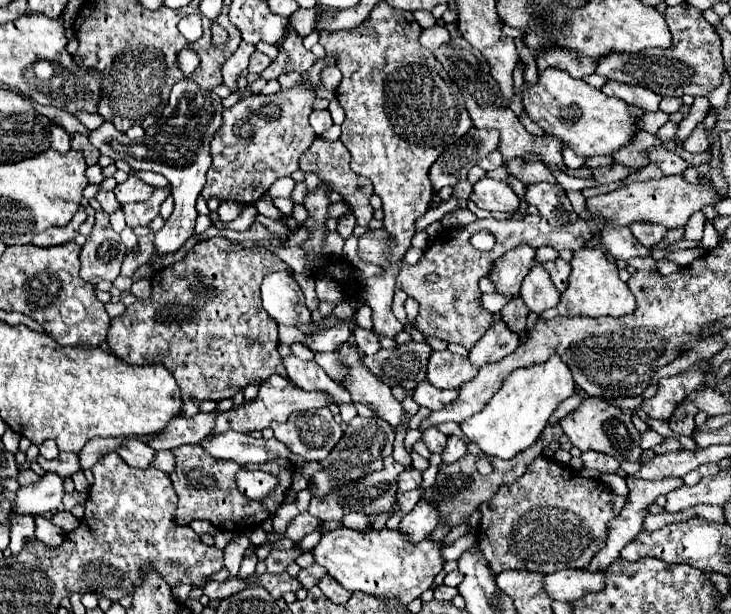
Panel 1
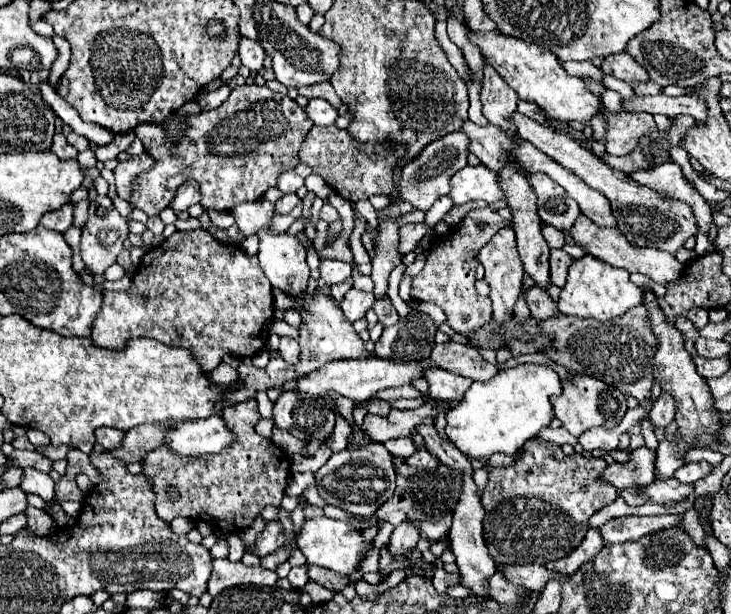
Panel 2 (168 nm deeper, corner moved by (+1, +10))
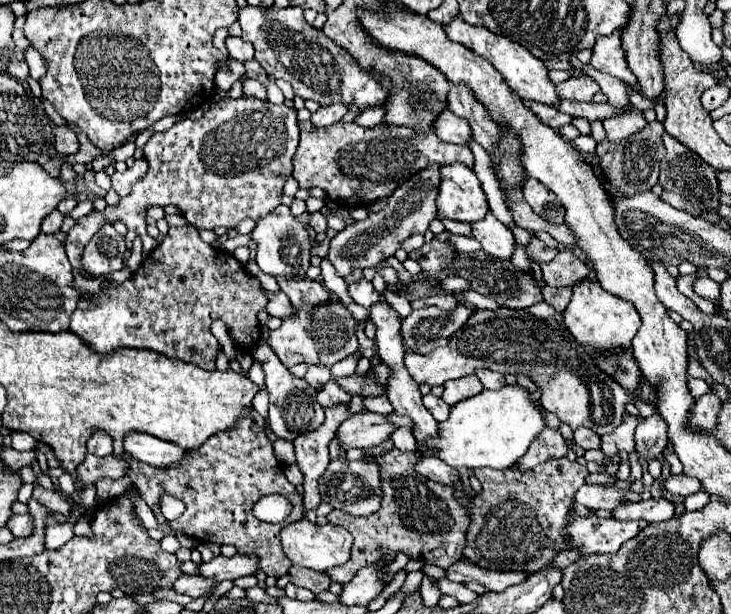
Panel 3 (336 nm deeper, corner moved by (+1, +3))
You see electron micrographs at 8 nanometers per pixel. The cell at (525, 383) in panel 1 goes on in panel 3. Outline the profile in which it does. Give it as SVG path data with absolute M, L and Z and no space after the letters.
M508 384L502 390L482 390L478 396L452 406L450 418L438 424L438 458L452 468L512 468L526 454L532 440L546 428L540 400L530 398L530 390L520 384Z

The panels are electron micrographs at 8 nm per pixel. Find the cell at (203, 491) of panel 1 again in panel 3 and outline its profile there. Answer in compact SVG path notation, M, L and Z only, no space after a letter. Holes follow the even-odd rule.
M250 408L250 416L244 416L234 424L230 432L218 432L218 436L210 436L202 448L188 452L180 462L158 468L150 464L142 464L140 460L130 462L128 476L134 482L134 488L140 492L144 502L152 508L158 524L162 526L166 518L160 514L160 494L170 492L184 500L184 514L170 522L172 530L180 530L190 538L214 544L234 544L240 554L258 554L260 568L268 576L284 576L290 570L290 562L282 552L280 532L286 524L292 524L302 518L302 494L286 480L284 466L276 460L272 452L272 444L264 434L264 418ZM268 494L282 494L292 502L292 512L282 524L260 522L252 514L252 506L256 500Z

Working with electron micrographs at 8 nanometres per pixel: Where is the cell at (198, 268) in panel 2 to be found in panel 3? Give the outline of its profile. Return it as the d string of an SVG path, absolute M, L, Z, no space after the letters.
M170 226L162 244L142 260L140 268L132 272L130 280L118 284L116 288L104 294L94 294L86 300L84 298L80 300L70 320L70 330L98 354L110 354L116 348L124 346L146 348L206 370L216 370L216 356L220 352L220 342L210 332L212 322L222 320L234 342L240 348L246 348L242 352L250 352L250 348L254 348L260 342L258 312L264 310L266 304L268 298L262 290L260 280L250 276L246 268L232 254L226 254L224 250L216 250L210 244L206 244L198 236L198 230L194 226L182 226L182 228Z

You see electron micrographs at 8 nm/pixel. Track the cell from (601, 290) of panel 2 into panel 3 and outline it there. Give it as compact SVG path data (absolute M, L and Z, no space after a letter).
M580 280L578 284L572 286L572 300L564 312L564 326L570 330L570 334L580 342L586 344L594 350L612 350L612 348L630 348L630 340L634 338L634 334L640 328L640 316L636 312L636 308L628 302L628 300L620 300L618 296L606 292L604 288L600 288L598 280Z

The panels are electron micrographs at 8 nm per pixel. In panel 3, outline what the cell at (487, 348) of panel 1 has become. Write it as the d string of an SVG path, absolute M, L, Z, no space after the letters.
M492 212L486 214L484 220L472 222L472 232L474 238L482 244L482 250L490 256L496 256L498 260L512 260L512 252L516 246L516 240L512 232L494 218Z

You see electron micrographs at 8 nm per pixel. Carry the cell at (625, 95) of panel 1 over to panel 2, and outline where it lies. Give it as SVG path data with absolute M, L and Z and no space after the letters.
M626 51L612 53L610 57L606 57L600 69L602 69L602 73L614 75L614 77L626 81L626 83L642 83L642 81L648 81L646 69L642 69L642 65L638 65Z

